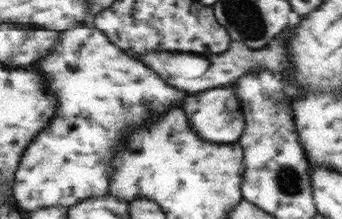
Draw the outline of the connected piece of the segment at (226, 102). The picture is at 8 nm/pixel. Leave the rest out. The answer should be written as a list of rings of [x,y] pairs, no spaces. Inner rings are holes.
[[[212,88],[208,92],[198,92],[192,96],[186,96],[184,100],[184,112],[188,112],[188,120],[192,120],[192,128],[200,132],[202,140],[208,142],[224,142],[224,144],[238,141],[238,136],[243,135],[244,118],[242,118],[242,108],[238,108],[238,98],[234,96],[232,88]]]

